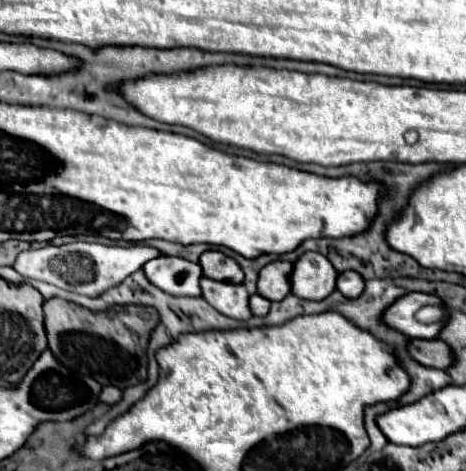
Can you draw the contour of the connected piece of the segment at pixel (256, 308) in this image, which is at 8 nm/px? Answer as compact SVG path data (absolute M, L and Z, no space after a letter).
M252 295L252 297L250 297L250 309L252 309L254 315L264 317L264 315L268 313L268 309L270 309L270 301L264 299L262 295Z

